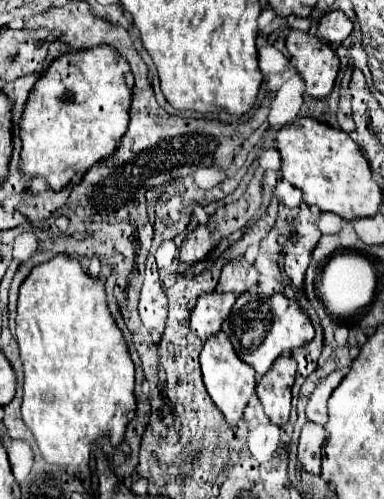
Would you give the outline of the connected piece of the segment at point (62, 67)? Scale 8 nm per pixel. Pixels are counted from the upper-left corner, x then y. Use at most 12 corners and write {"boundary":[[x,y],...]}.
{"boundary":[[113,46],[35,82],[19,168],[53,190],[113,154],[133,72]]}

